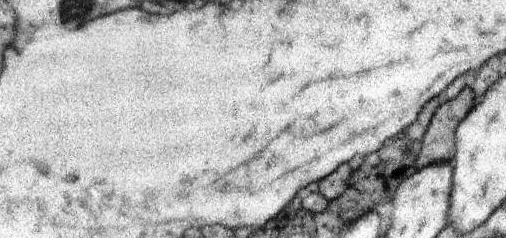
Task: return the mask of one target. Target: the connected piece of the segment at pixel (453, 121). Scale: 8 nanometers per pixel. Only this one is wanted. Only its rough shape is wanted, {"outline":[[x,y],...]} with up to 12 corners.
{"outline":[[468,85],[435,110],[417,170],[452,162],[456,130],[477,98]]}

